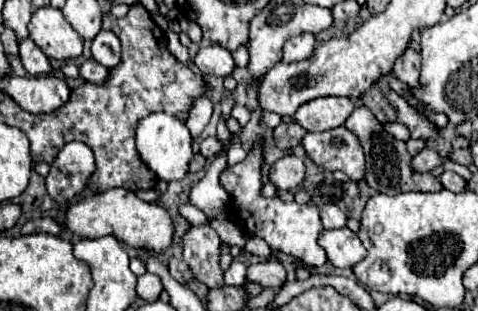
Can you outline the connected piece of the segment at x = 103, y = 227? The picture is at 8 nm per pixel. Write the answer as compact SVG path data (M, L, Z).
M109 189L105 193L97 193L93 197L85 197L77 203L71 203L63 213L61 223L71 235L83 239L99 239L113 235L119 241L153 251L165 251L171 245L173 237L173 223L167 211L155 203L145 203L135 197L133 191L127 189Z

